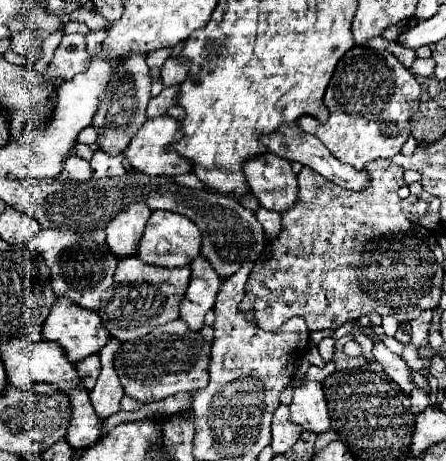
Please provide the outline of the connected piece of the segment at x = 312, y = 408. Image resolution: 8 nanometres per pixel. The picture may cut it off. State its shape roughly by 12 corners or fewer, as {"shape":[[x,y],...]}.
{"shape":[[322,382],[294,388],[290,418],[302,430],[322,434],[330,416]]}

